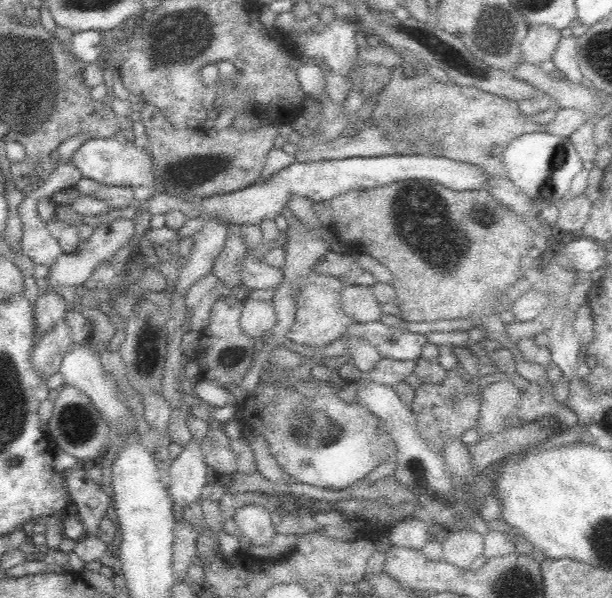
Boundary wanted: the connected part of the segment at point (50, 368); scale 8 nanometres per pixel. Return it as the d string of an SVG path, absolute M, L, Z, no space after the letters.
M67 319L59 321L53 329L39 336L31 350L32 366L49 381L52 374L60 370L63 358L77 344L71 339L71 329Z

